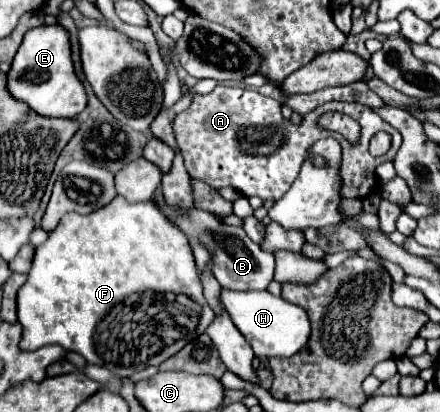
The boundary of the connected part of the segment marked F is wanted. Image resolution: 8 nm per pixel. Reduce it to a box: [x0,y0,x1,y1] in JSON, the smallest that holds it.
[18,195,214,377]

